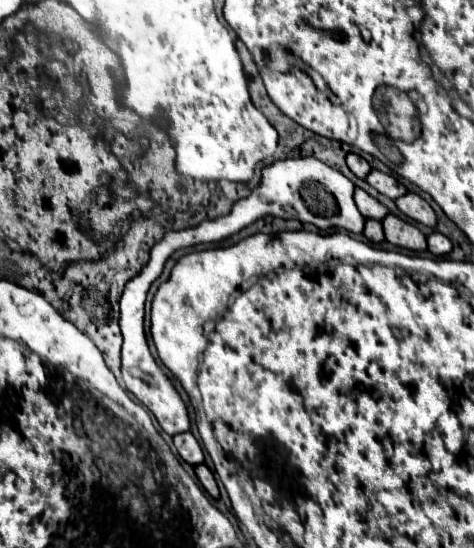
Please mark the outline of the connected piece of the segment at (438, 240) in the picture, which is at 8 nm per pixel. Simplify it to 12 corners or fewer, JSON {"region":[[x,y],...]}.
{"region":[[440,234],[428,236],[428,250],[434,256],[446,256],[452,242]]}

